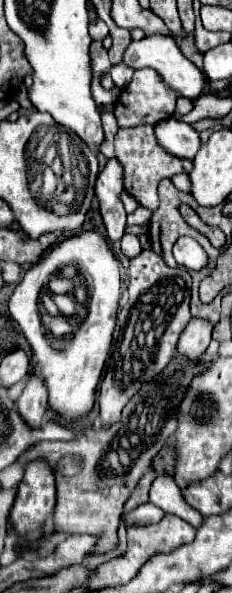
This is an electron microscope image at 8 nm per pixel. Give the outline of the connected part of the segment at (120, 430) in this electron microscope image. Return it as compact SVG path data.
M175 356L157 380L145 384L139 394L125 406L121 420L111 428L85 428L73 442L37 442L25 450L17 462L29 464L33 460L45 460L55 474L57 506L53 518L55 534L93 534L97 546L93 554L105 554L117 550L117 526L121 520L123 504L131 496L139 478L149 470L149 462L157 456L163 444L173 436L177 428L177 406L183 398L183 388L191 378L201 372L205 364L193 364L183 356Z

